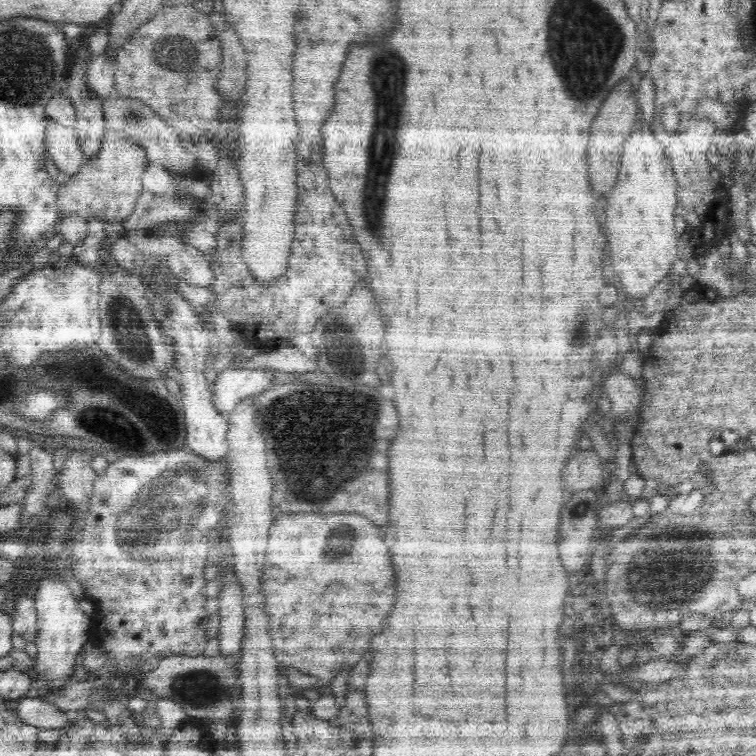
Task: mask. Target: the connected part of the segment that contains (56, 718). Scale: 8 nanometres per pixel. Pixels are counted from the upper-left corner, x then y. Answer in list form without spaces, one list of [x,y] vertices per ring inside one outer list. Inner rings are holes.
[[[43,696],[22,697],[17,699],[15,715],[24,724],[38,728],[63,728],[63,733],[69,731],[69,720],[65,711],[58,710],[53,704],[46,702]]]

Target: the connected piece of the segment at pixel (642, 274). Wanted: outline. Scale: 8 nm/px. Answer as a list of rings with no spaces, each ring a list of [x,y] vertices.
[[[636,124],[622,148],[622,168],[619,168],[618,182],[608,198],[604,228],[624,291],[628,296],[644,297],[670,274],[668,269],[673,268],[673,260],[678,258],[676,239],[679,236],[674,228],[678,181],[664,148],[658,144],[648,124]]]

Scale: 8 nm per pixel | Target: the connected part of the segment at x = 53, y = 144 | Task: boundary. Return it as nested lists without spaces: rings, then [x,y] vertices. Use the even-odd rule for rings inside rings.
[[[46,118],[46,150],[54,166],[64,174],[72,176],[84,165],[84,156],[78,150],[78,140],[72,130],[58,126],[51,118]]]

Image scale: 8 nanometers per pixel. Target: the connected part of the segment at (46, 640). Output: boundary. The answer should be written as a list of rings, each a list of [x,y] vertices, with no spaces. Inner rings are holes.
[[[39,580],[34,592],[35,609],[37,614],[37,631],[35,639],[37,647],[37,663],[34,671],[49,680],[48,693],[55,693],[66,684],[74,674],[75,656],[88,645],[90,639],[91,617],[78,608],[78,601],[73,598],[72,591],[66,581]]]

